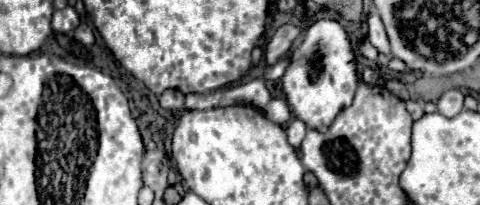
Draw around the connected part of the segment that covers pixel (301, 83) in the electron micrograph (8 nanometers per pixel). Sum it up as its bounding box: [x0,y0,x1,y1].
[282,19,358,131]

